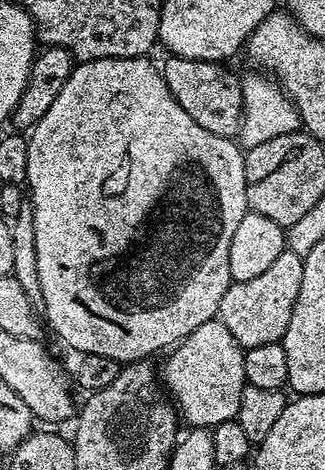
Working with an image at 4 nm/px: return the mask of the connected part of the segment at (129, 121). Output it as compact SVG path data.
M136 56L78 63L67 78L67 86L59 90L59 98L51 102L51 110L39 118L27 136L25 184L27 200L33 205L35 218L35 258L39 262L39 286L43 286L44 319L48 327L49 324L53 327L54 334L63 343L70 344L77 354L103 354L118 362L143 360L153 358L156 352L164 353L199 330L203 322L220 313L223 294L227 294L231 283L231 270L227 270L231 237L249 211L245 152L230 137L203 130L203 126L199 126L199 122L195 122L179 102L175 102L171 90L167 90L167 82L161 77L160 67L151 61Z

